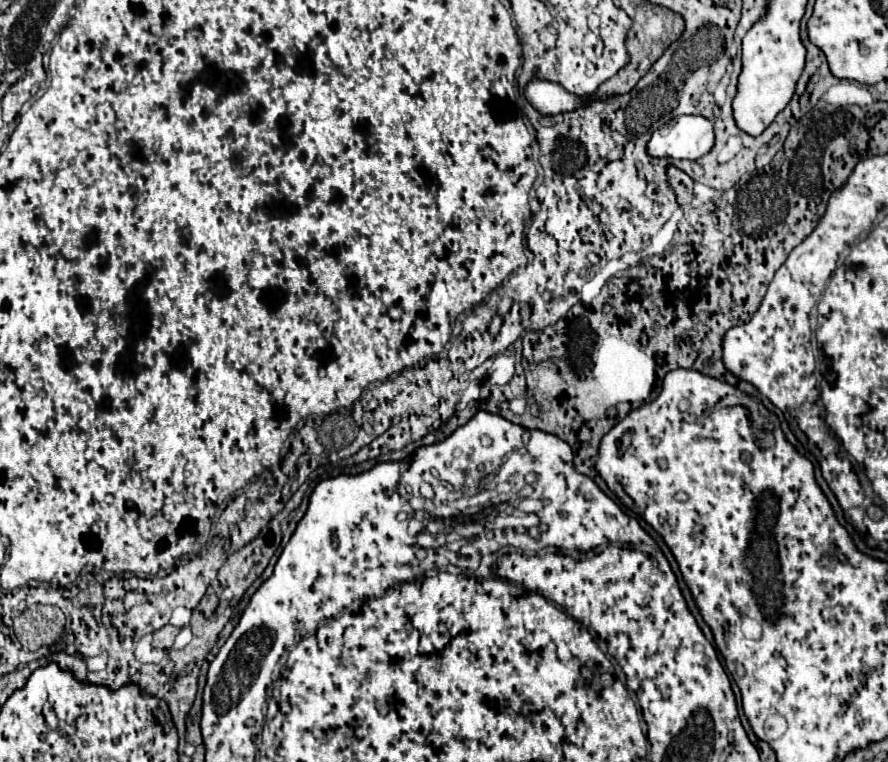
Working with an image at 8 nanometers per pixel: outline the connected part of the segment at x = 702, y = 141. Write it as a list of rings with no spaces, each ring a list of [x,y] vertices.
[[[679,115],[651,135],[647,153],[659,159],[695,161],[711,151],[713,141],[713,123],[709,119],[699,115]]]

